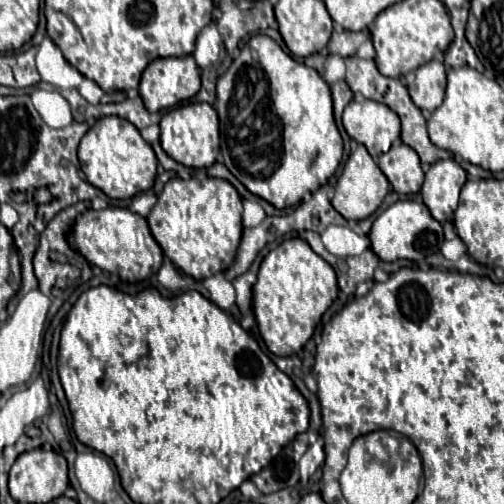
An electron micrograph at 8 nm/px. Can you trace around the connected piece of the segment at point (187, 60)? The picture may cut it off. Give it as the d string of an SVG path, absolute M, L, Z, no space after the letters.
M191 55L185 57L165 57L165 59L155 59L147 69L143 71L141 83L139 83L139 95L145 103L145 109L149 113L171 109L177 103L191 99L201 87L201 77L199 77L199 67Z

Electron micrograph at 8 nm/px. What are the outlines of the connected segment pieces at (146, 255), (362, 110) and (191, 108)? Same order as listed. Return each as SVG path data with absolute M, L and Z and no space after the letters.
M107 207L101 211L89 209L81 213L73 225L69 241L73 249L77 249L91 265L97 265L109 273L117 273L123 281L129 283L143 281L147 275L153 277L163 263L163 251L153 239L147 219L123 207Z
M353 99L343 111L343 125L349 137L365 145L373 157L387 153L401 131L399 115L373 99Z
M187 103L165 113L161 119L161 147L185 167L209 167L219 155L219 117L209 103Z

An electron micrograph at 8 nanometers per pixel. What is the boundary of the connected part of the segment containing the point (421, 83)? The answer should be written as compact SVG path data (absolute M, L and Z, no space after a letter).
M433 59L415 71L415 79L407 85L413 103L423 111L435 111L445 97L445 67L441 61Z

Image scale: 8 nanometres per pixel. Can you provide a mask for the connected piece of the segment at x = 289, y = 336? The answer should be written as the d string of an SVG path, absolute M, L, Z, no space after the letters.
M295 237L275 247L263 259L257 283L253 285L253 311L267 349L281 357L299 353L337 295L339 287L333 267L323 261L307 241Z

